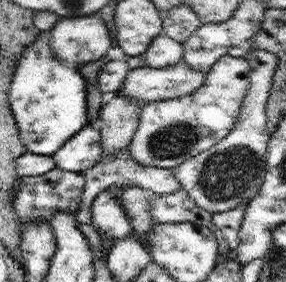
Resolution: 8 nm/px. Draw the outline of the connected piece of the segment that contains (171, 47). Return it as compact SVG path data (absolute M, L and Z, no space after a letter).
M161 33L151 41L143 54L146 65L164 68L175 65L184 55L184 44Z

